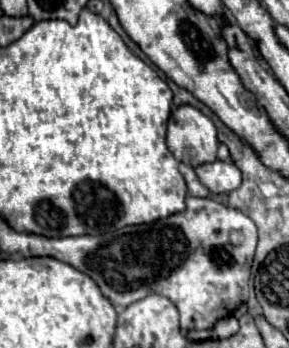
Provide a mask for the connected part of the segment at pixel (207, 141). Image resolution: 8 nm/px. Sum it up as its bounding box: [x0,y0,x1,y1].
[167,105,219,167]

